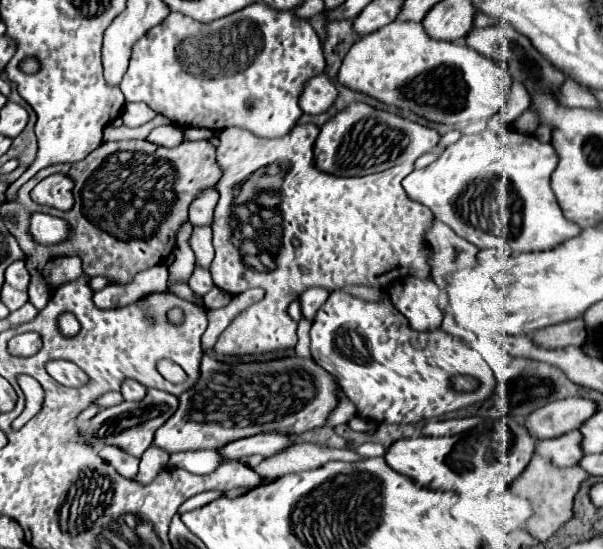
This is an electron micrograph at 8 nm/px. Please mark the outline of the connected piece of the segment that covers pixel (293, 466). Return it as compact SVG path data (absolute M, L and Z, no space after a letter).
M300 442L290 448L286 448L282 454L274 454L272 458L264 458L254 472L262 478L280 478L290 472L302 472L302 470L314 470L318 466L324 466L330 460L358 460L360 456L352 450L336 450L328 448L318 442Z

